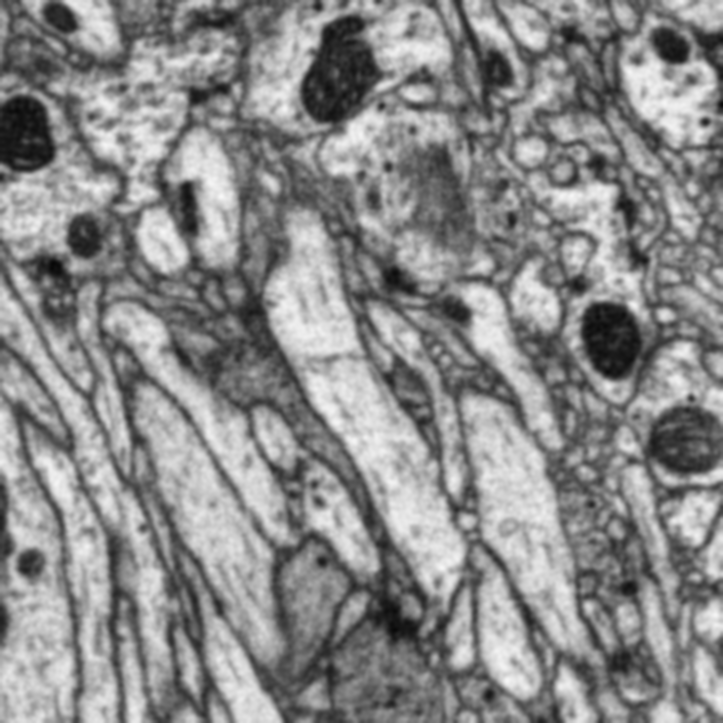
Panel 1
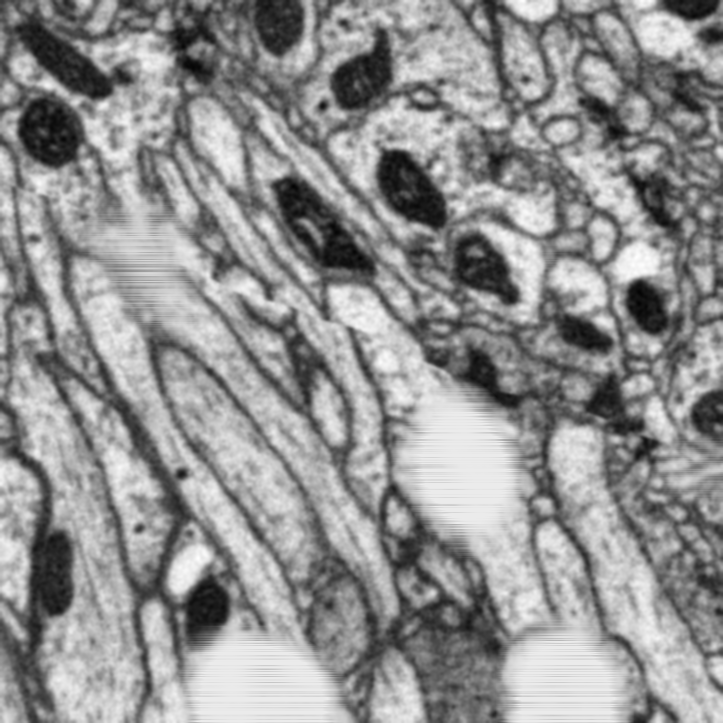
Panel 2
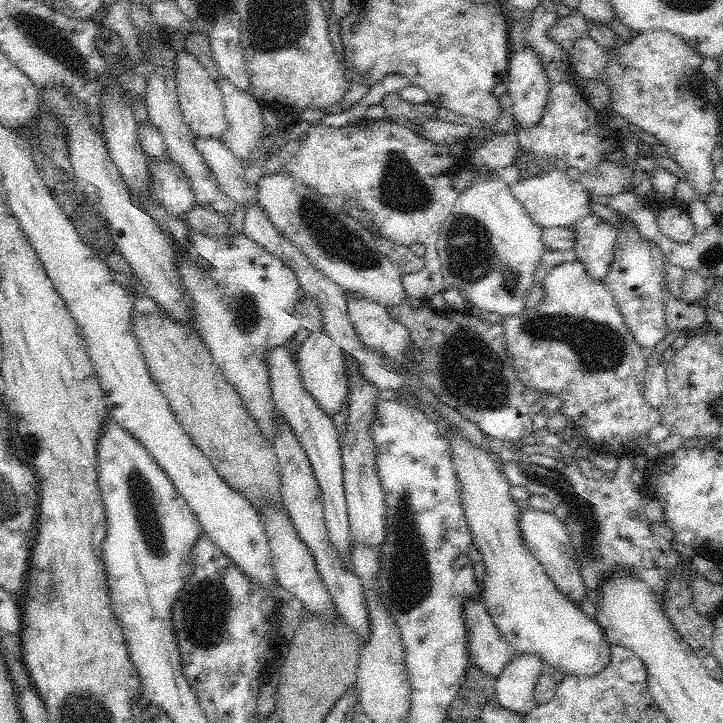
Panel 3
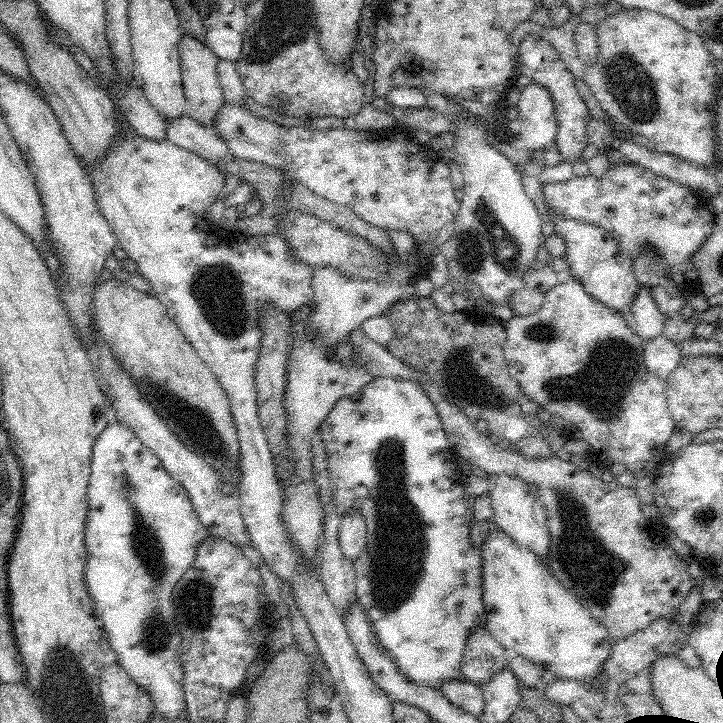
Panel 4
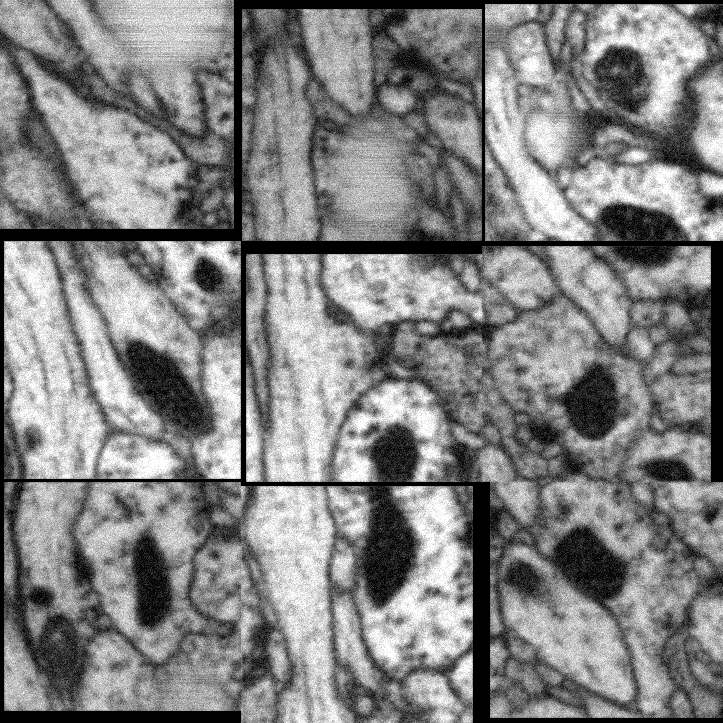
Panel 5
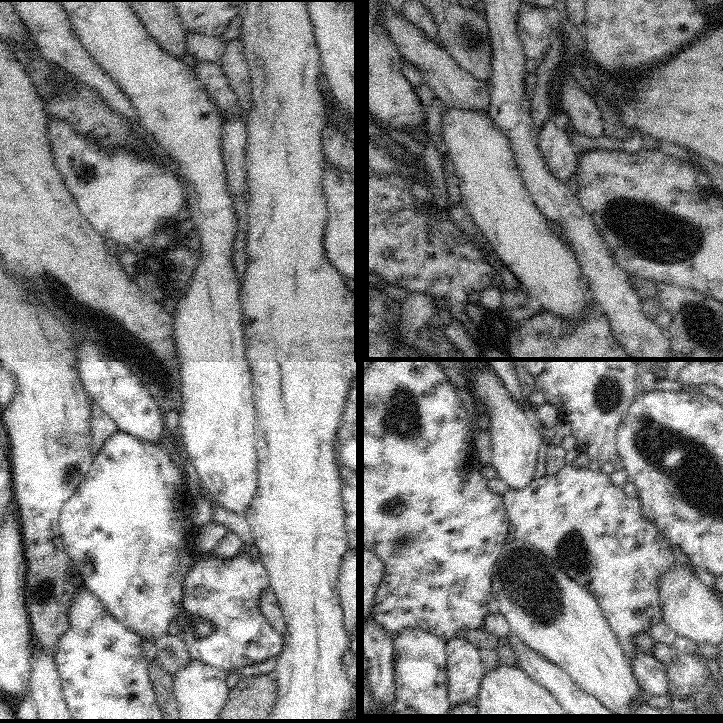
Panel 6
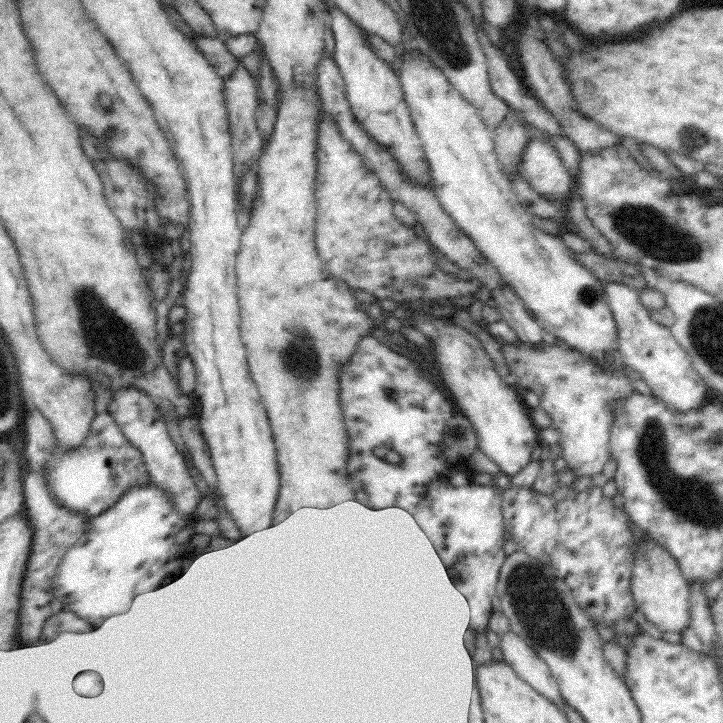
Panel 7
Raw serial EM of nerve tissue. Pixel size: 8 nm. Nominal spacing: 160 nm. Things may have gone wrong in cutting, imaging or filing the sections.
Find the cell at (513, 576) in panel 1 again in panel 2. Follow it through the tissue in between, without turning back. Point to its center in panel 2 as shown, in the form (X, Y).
(633, 604)

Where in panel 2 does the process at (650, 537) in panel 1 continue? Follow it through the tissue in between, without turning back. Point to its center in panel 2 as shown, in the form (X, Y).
(655, 417)

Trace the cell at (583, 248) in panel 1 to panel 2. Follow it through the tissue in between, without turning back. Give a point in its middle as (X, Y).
(604, 235)

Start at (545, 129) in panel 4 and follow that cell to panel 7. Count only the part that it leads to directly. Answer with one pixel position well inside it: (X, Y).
(542, 165)

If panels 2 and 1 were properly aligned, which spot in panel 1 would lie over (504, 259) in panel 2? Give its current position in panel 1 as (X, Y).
(468, 291)

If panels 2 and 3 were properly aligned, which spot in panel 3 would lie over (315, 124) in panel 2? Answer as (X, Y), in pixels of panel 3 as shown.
(316, 122)

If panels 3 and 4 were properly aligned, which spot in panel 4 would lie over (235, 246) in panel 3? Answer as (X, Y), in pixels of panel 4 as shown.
(246, 253)

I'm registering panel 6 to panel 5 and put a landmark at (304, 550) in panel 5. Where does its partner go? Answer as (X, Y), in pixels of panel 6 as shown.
(310, 544)

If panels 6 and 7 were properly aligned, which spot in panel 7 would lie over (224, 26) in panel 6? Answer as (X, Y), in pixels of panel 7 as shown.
(244, 32)

